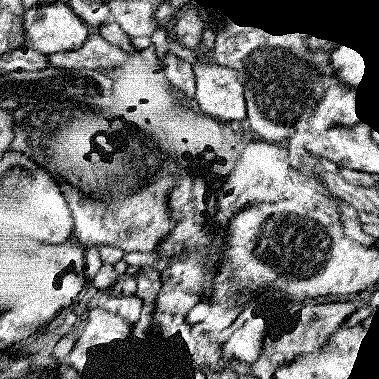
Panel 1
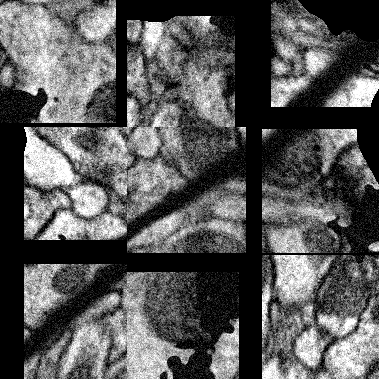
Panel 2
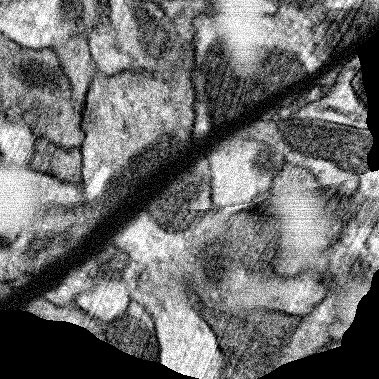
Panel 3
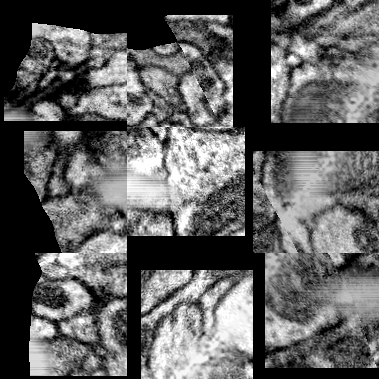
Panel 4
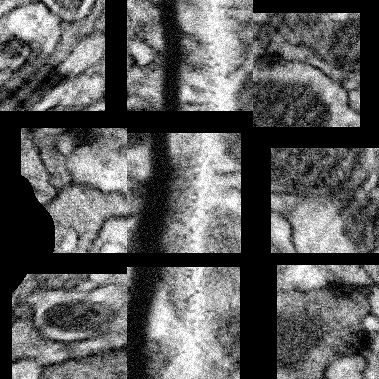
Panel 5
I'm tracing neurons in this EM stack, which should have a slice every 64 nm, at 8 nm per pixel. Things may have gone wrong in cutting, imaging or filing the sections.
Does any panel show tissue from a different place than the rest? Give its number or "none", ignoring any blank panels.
1

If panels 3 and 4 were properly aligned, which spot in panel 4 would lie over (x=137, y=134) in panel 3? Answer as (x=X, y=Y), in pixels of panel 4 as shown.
(x=217, y=178)

